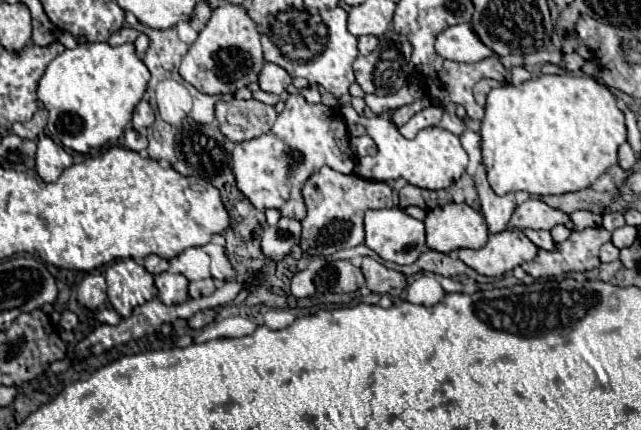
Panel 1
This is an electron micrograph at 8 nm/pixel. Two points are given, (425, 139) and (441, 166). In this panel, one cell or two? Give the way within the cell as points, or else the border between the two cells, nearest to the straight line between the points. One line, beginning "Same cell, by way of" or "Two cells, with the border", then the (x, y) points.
Same cell, by way of (435, 153)

